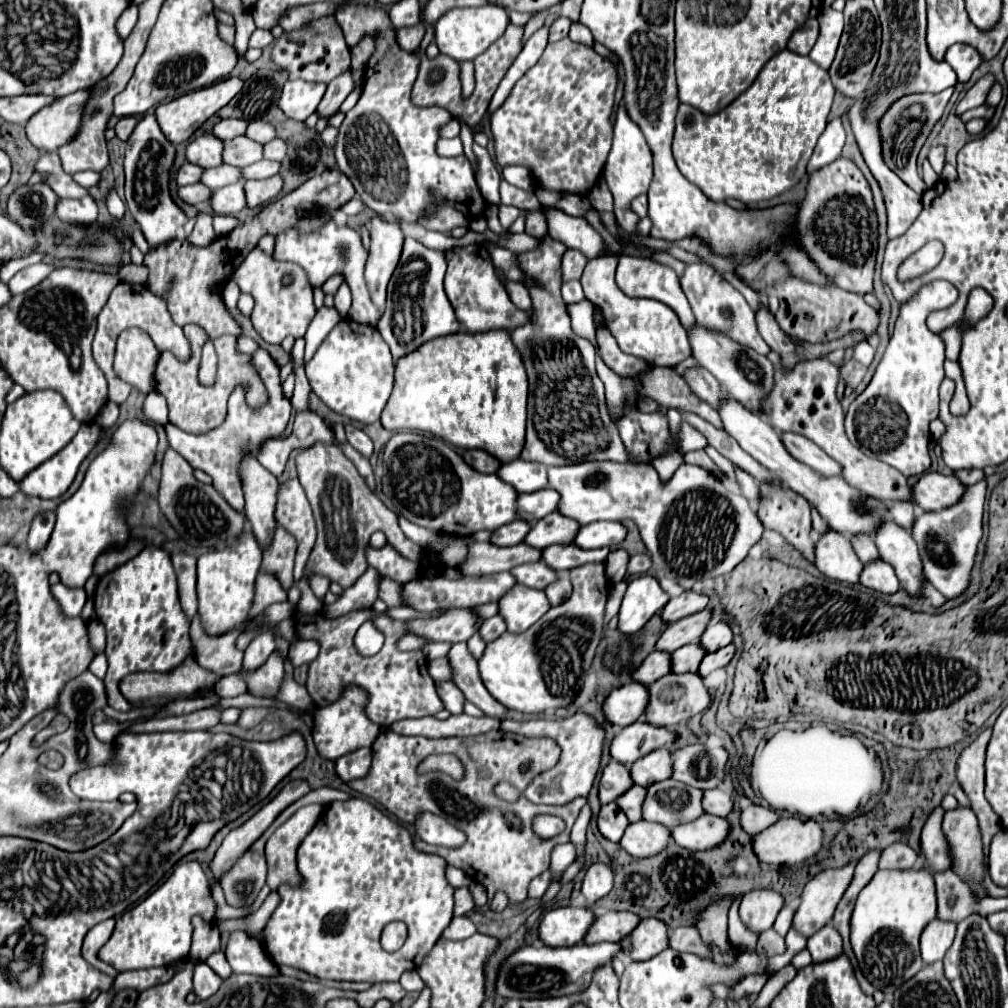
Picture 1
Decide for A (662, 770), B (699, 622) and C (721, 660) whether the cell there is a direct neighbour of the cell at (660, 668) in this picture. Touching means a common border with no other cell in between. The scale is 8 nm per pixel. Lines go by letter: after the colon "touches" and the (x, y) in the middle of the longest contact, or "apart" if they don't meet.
A: apart
B: touches (663, 650)
C: apart

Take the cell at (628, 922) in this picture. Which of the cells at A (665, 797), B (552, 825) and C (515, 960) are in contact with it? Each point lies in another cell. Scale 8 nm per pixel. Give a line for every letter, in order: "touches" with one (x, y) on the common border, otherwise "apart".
A: apart
B: apart
C: touches (607, 941)

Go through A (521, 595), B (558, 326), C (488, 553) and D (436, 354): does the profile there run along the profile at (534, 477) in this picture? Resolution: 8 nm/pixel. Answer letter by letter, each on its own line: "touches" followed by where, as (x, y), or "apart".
A: apart
B: touches (534, 461)
C: apart
D: touches (511, 460)

